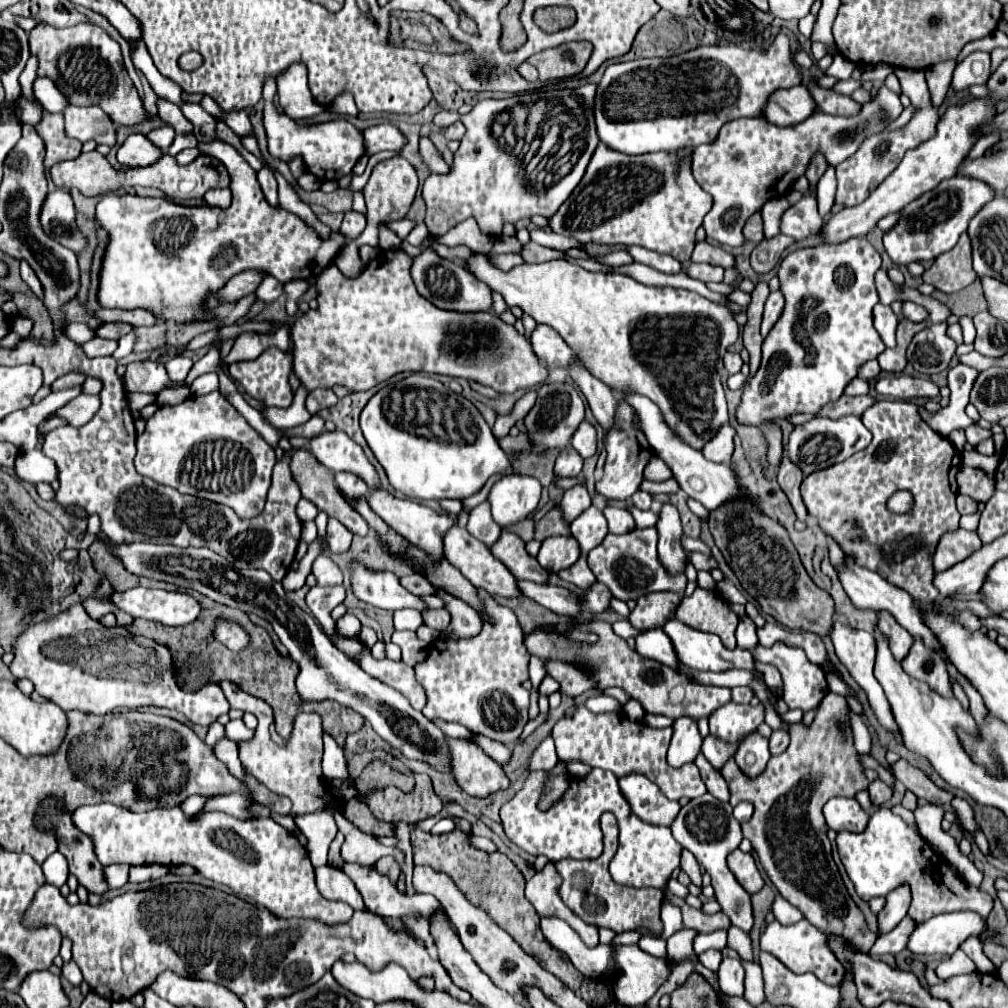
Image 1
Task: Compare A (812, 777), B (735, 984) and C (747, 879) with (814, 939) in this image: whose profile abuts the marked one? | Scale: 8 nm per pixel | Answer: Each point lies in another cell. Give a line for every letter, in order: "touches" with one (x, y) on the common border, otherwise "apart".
A: touches (815, 926)
B: apart
C: apart

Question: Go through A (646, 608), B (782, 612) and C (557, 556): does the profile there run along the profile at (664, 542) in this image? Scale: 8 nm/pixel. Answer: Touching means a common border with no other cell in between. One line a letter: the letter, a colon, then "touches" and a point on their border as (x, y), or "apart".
A: apart
B: apart
C: apart

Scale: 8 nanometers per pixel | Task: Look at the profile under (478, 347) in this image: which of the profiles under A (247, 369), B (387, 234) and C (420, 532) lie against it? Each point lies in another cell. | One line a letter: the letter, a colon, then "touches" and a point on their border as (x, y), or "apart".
A: touches (293, 358)
B: touches (389, 249)
C: apart

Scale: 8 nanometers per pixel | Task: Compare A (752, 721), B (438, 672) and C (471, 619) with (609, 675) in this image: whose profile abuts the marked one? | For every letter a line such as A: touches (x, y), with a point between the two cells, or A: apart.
A: touches (719, 706)
B: touches (525, 646)
C: apart

